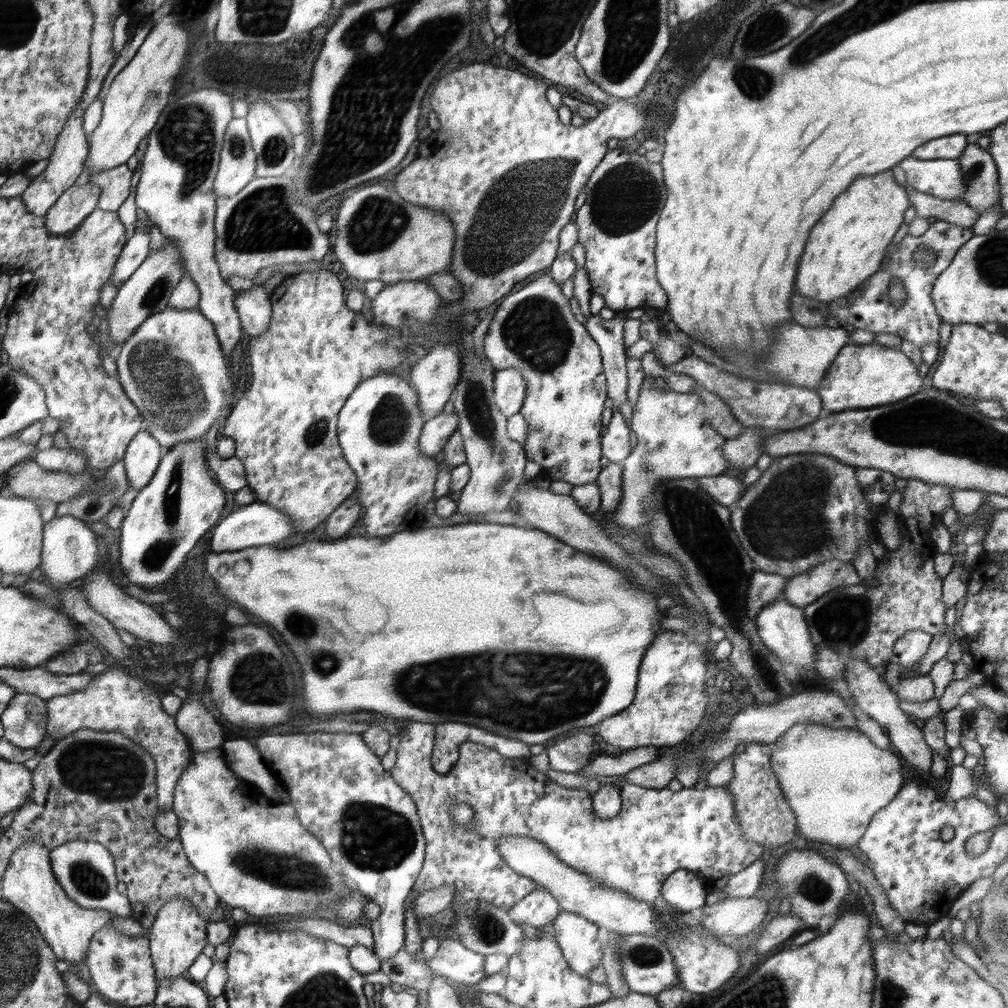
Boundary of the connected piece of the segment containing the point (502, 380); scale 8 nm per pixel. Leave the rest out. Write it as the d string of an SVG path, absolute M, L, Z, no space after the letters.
M514 368L495 371L493 393L496 407L507 418L520 413L526 396L526 381Z

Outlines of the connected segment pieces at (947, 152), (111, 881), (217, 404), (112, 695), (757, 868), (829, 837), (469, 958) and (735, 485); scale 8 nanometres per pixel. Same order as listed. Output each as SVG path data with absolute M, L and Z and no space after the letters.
M951 134L938 137L918 146L911 154L919 159L946 159L956 160L968 145L968 138L965 134Z
M63 842L49 852L49 860L56 881L73 902L87 909L107 910L124 918L132 917L128 898L117 890L119 881L115 873L114 858L108 853L108 848L100 845L100 842Z
M167 306L164 310L148 316L148 318L136 328L134 334L131 334L131 337L121 345L122 352L120 352L118 360L116 360L120 386L122 386L126 396L128 396L132 404L138 408L140 416L142 416L143 428L160 443L160 446L164 451L171 449L174 445L183 443L184 441L200 440L210 428L216 428L217 435L222 437L226 419L230 415L231 408L236 400L234 392L235 384L232 384L232 372L230 372L230 365L228 365L228 361L230 360L228 360L229 358L226 357L222 351L214 325L197 308L180 310Z
M120 664L108 668L102 667L94 674L94 678L88 683L88 686L69 695L49 698L47 700L47 715L46 730L48 736L50 736L52 740L55 740L55 743L77 730L89 728L90 730L104 732L119 732L126 738L139 744L142 748L145 748L152 755L155 762L157 807L159 810L171 810L173 808L176 783L182 776L184 770L187 769L194 752L191 750L187 738L177 729L175 718L164 712L158 694L156 694L150 686L144 684L144 680L125 673Z
M762 858L749 864L739 873L733 874L728 884L722 889L730 898L752 897L759 890L764 874L764 861Z
M802 723L789 728L771 748L771 767L795 814L800 835L812 842L856 850L874 814L884 808L902 788L902 764L893 750L881 749L857 728L832 728Z
M442 937L436 956L427 962L433 974L449 979L455 985L475 985L485 977L486 957L466 948L458 939Z
M727 475L697 477L696 485L705 490L718 504L729 508L734 506L747 488L740 480Z

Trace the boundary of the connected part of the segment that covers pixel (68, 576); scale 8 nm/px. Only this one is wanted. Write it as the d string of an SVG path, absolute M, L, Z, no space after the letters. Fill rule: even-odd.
M75 516L54 517L43 526L40 568L47 582L64 585L86 576L98 562L99 540L89 524Z

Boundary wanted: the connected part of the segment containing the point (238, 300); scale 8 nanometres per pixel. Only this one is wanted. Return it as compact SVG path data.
M252 286L248 290L237 291L234 304L241 320L241 327L251 338L258 338L268 328L272 302L262 286Z

